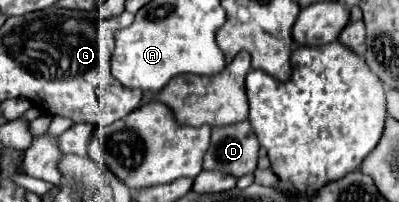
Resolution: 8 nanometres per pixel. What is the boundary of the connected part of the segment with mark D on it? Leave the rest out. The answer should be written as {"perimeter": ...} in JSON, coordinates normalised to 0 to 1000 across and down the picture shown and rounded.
{"perimeter":[[[624,594],[534,634],[529,723],[509,782],[509,832],[554,842],[599,881],[639,851],[649,733],[649,693]]]}

